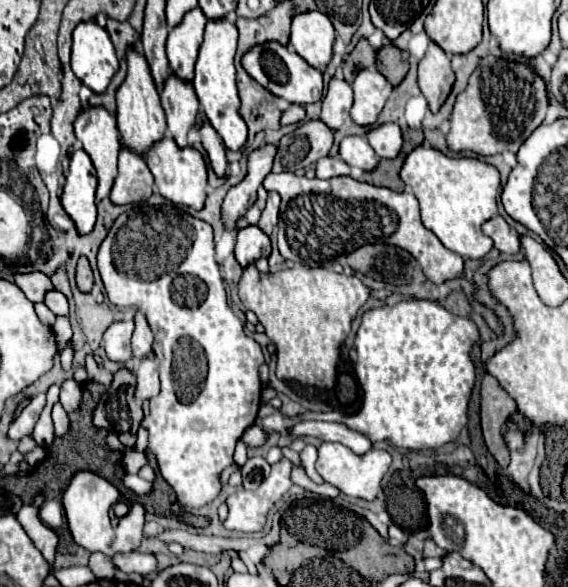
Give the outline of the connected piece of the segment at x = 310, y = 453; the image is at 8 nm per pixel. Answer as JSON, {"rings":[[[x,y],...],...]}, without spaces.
{"rings":[[[306,445],[306,449],[300,453],[300,459],[302,459],[302,465],[308,473],[308,477],[316,483],[322,483],[322,477],[316,473],[315,463],[316,463],[316,447],[312,445]]]}

